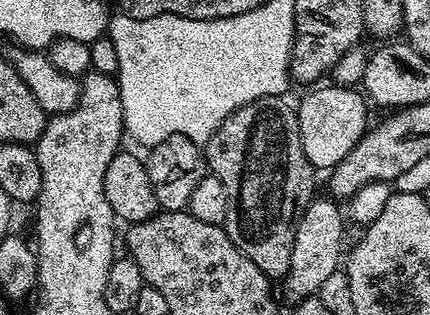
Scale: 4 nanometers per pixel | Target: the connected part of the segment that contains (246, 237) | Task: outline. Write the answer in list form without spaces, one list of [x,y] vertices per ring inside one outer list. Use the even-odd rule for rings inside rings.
[[[286,98],[258,99],[249,105],[241,105],[223,122],[221,129],[205,144],[207,169],[225,185],[229,193],[229,213],[225,230],[227,235],[272,281],[282,280],[289,269],[289,257],[293,253],[293,237],[297,237],[297,225],[305,209],[316,198],[316,168],[305,157],[299,136],[299,116],[296,108],[286,103]]]

